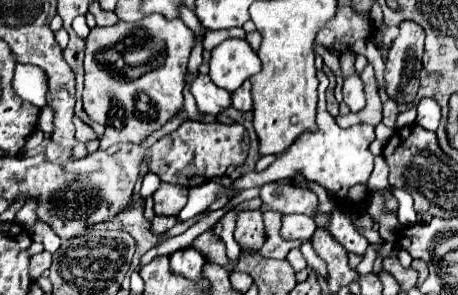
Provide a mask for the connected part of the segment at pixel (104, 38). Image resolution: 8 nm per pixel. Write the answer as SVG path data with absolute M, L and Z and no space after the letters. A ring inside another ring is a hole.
M146 16L134 24L126 24L124 20L118 20L114 26L94 26L90 30L90 36L86 38L86 58L84 58L86 82L84 82L82 98L84 98L86 114L94 122L106 128L104 136L100 138L100 150L106 150L108 146L118 142L138 144L150 132L160 128L164 122L168 122L172 116L176 116L182 110L184 106L182 88L184 88L186 64L196 42L198 42L198 36L194 34L194 30L186 28L186 24L180 18L168 20L164 16ZM116 60L120 60L124 68L134 68L138 72L136 78L128 78L120 74L114 64Z

